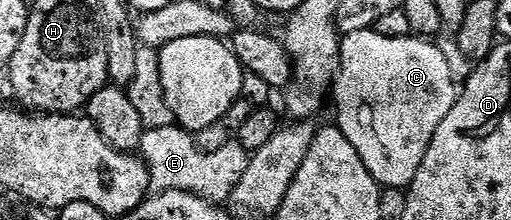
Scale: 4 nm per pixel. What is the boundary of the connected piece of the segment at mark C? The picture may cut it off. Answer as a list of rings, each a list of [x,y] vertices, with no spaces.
[[[375,28],[351,31],[341,39],[340,70],[334,84],[336,127],[355,147],[363,164],[382,187],[404,188],[413,183],[433,141],[435,130],[454,108],[459,86],[451,78],[447,59],[436,43],[412,35],[386,38]]]

